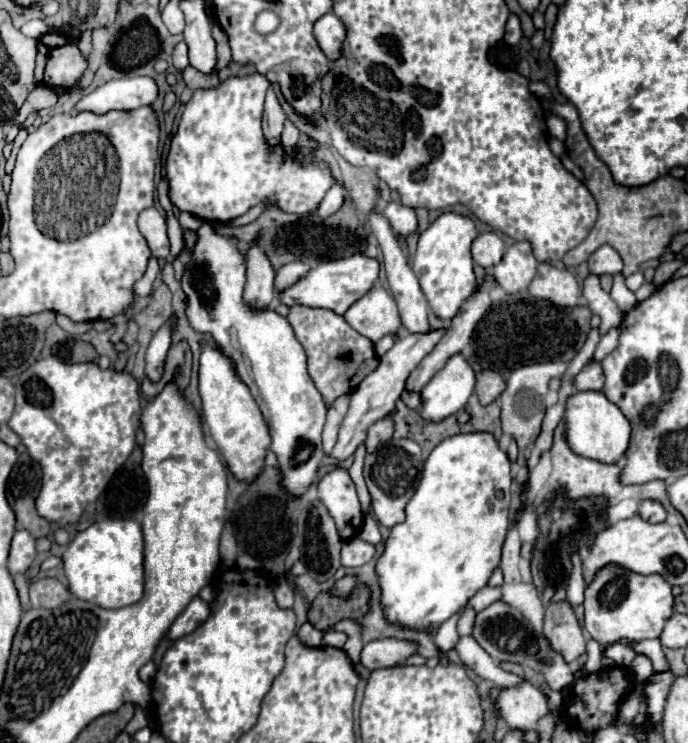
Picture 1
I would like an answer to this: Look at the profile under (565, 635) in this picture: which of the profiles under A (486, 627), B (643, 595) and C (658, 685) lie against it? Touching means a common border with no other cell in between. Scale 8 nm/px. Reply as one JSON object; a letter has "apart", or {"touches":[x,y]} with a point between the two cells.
{"A":{"touches":[555,650]},"B":{"touches":[584,631]},"C":"apart"}

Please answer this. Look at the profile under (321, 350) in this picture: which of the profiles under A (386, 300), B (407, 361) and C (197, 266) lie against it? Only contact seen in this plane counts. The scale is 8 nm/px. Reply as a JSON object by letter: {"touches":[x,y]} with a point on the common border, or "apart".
{"A":{"touches":[357,331]},"B":{"touches":[366,375]},"C":{"touches":[306,360]}}

